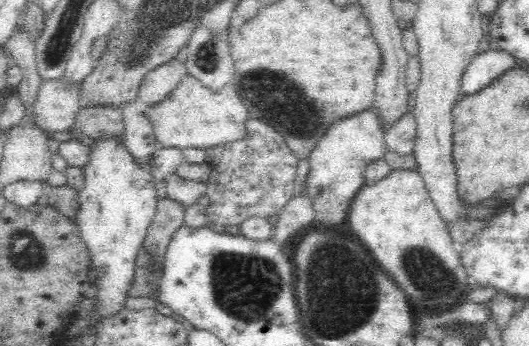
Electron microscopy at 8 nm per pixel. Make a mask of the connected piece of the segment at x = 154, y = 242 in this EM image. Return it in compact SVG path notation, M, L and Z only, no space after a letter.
M166 196L157 201L157 209L154 221L148 227L148 235L143 242L143 251L150 265L149 271L158 273L164 269L164 257L174 233L185 225L184 205Z

